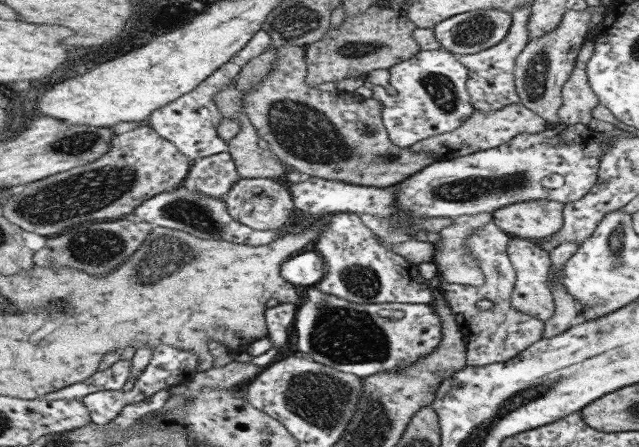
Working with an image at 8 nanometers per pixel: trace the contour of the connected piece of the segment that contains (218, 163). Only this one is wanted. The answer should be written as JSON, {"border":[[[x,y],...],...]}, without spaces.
{"border":[[[227,151],[195,160],[183,185],[202,196],[223,200],[240,180],[231,154]]]}

